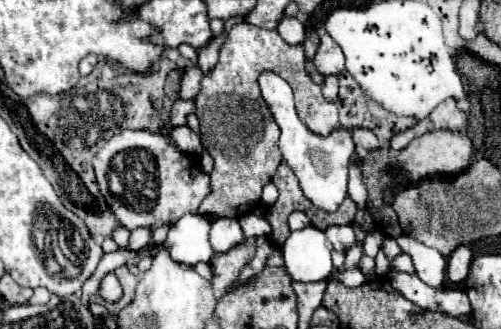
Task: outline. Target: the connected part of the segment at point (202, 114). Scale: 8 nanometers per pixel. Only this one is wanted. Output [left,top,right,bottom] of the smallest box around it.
[196,23,338,219]

